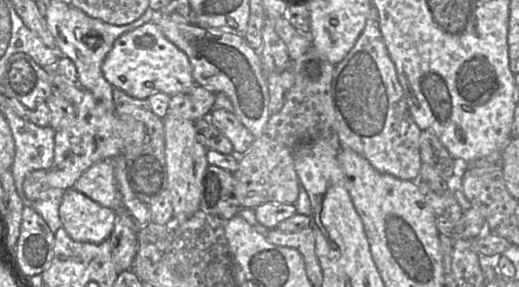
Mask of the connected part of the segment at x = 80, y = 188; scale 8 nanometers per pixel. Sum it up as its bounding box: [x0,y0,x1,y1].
[72,159,122,214]

